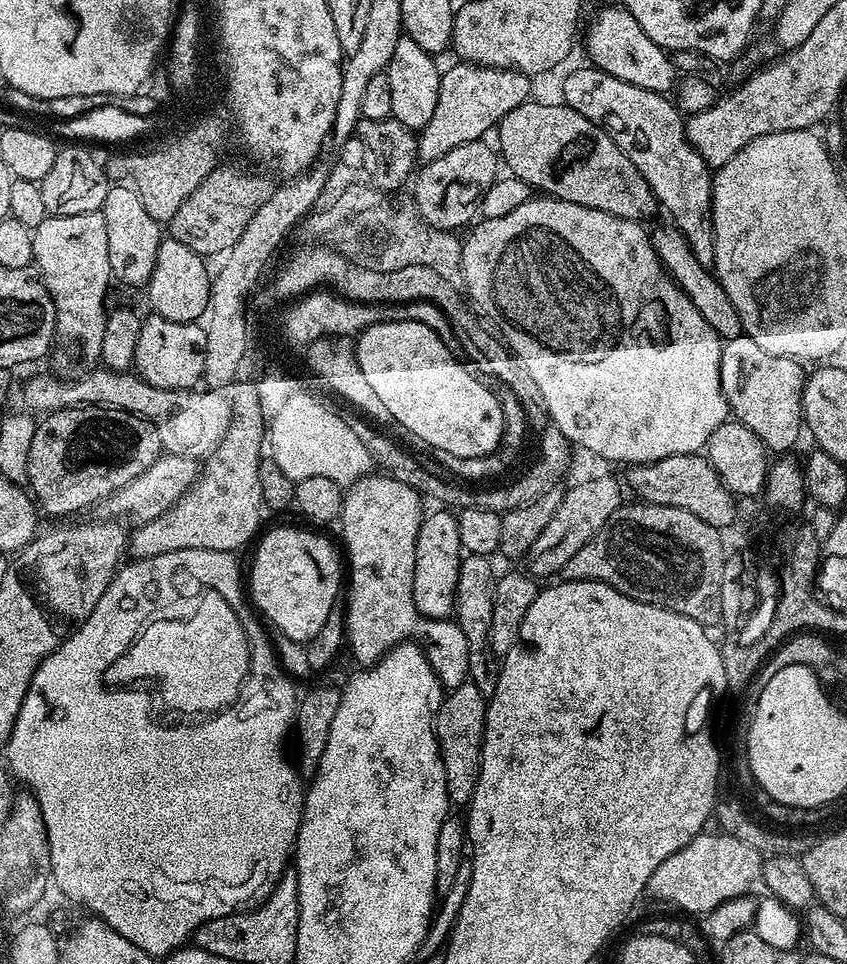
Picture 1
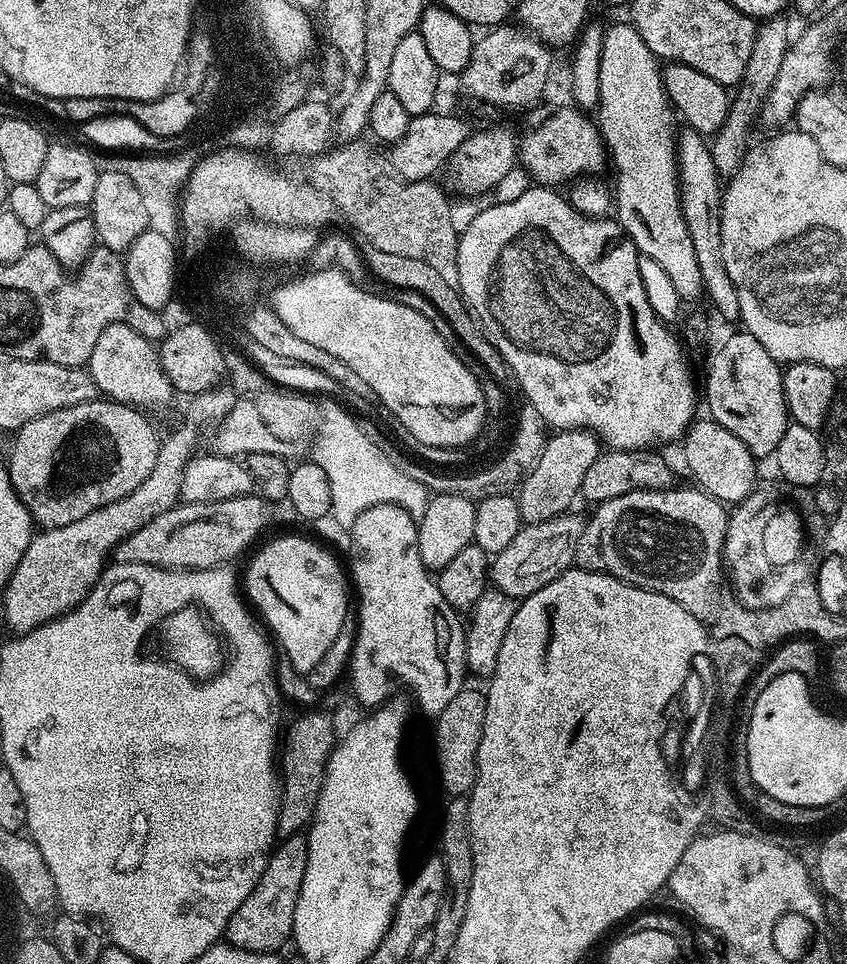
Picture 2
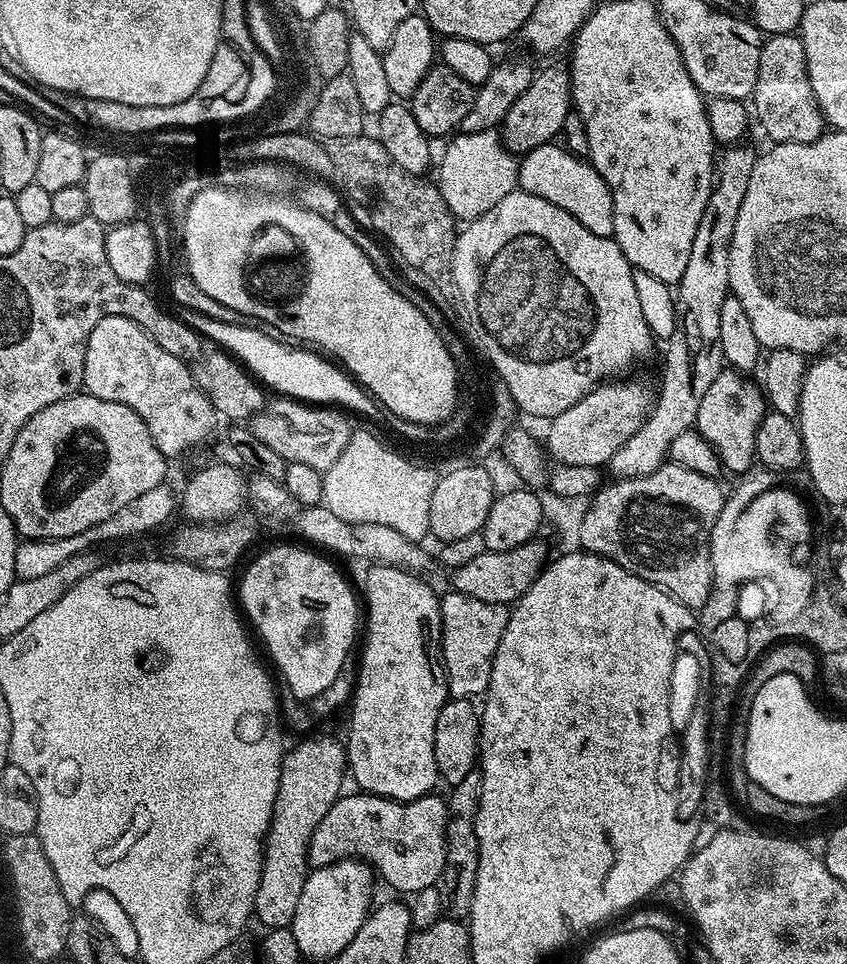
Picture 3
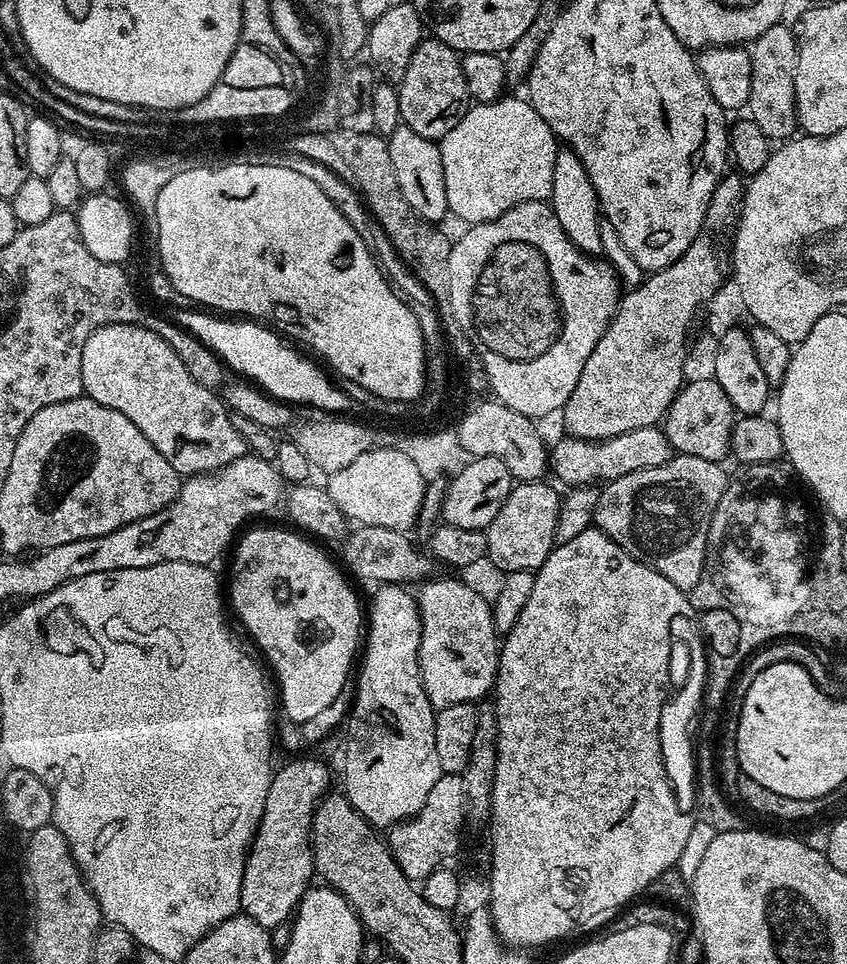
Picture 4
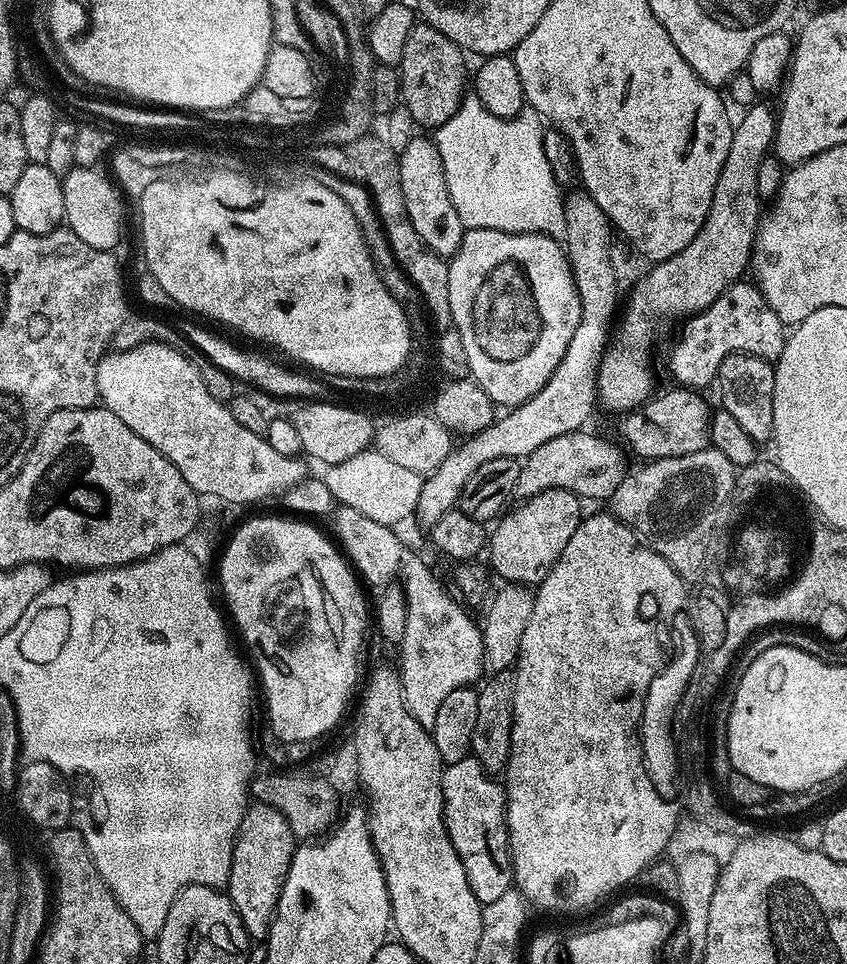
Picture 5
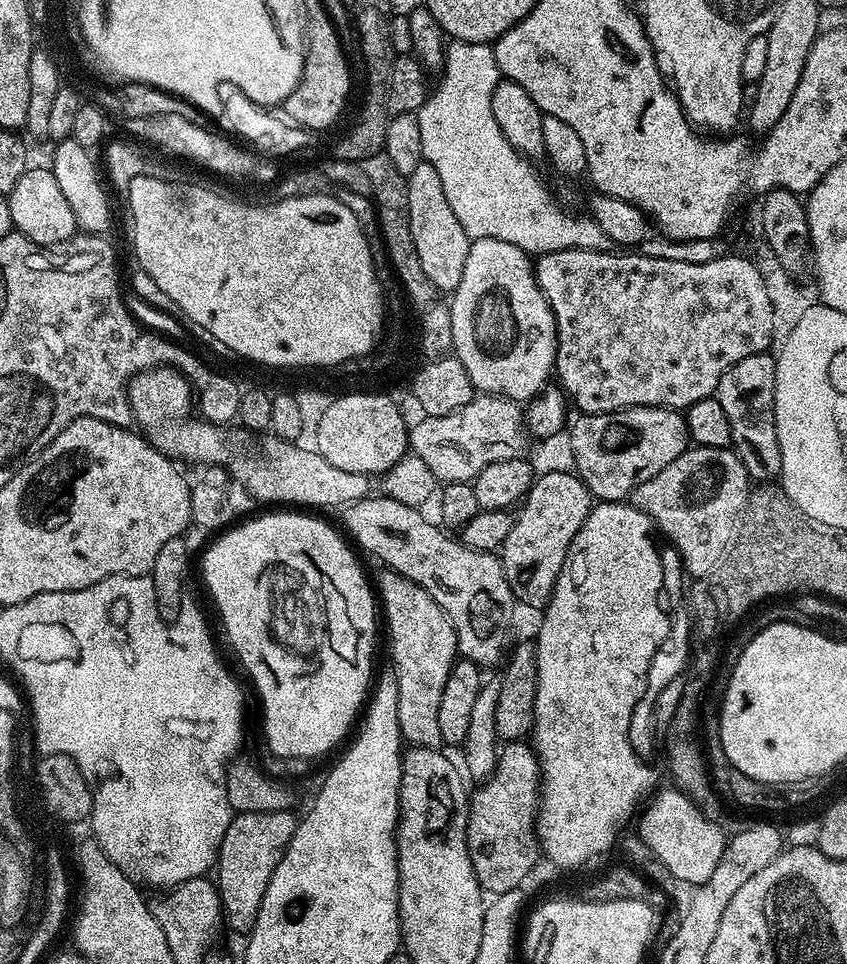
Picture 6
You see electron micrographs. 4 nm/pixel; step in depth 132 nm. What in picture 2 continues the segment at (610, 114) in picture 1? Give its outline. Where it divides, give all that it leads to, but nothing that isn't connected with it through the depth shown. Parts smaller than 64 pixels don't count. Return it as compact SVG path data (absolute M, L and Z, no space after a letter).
M691 130L679 133L676 141L676 163L680 177L680 205L686 218L686 230L690 230L690 242L694 242L694 254L698 254L698 270L702 270L703 295L708 296L712 308L724 320L739 321L738 290L726 274L722 258L722 234L720 233L720 201L722 177L714 170L714 158L709 141Z

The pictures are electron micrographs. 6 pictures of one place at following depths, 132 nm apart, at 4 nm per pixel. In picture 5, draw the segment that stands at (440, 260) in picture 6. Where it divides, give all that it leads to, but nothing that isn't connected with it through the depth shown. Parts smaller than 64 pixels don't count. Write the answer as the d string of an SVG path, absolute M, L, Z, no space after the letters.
M420 134L413 135L410 142L398 154L402 195L406 198L406 214L410 214L410 222L414 230L418 230L418 238L434 254L450 258L458 250L465 234L462 218L458 218L458 210L454 210L454 202L450 202L450 190L446 186L446 174L442 170L442 154L438 154L435 139L428 140Z

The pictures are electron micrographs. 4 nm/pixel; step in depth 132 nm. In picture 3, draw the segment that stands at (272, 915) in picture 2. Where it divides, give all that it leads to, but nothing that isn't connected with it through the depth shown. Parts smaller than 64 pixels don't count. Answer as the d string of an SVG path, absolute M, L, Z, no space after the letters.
M356 794L341 795L340 799L326 810L322 822L314 826L314 834L308 847L309 869L337 864L339 860L361 858L369 862L377 873L384 875L384 880L396 892L415 894L439 885L442 866L446 862L446 826L448 825L448 805L443 795L429 794L416 800L388 800L385 796Z

